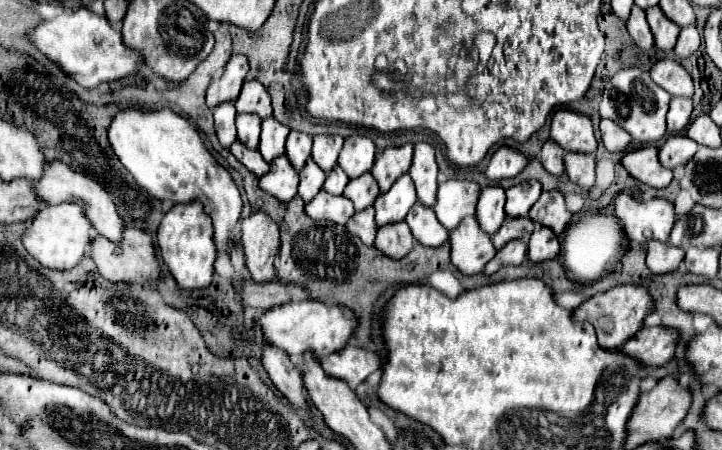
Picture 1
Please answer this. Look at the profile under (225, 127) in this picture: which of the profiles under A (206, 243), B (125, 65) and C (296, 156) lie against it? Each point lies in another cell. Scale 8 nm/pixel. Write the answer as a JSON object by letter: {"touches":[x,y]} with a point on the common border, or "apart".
{"A":"apart","B":"apart","C":"apart"}

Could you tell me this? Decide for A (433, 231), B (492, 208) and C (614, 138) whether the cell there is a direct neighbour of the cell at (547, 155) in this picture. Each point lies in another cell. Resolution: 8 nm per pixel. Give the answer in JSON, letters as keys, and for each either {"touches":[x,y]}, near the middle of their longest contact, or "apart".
{"A":"apart","B":"apart","C":"apart"}

